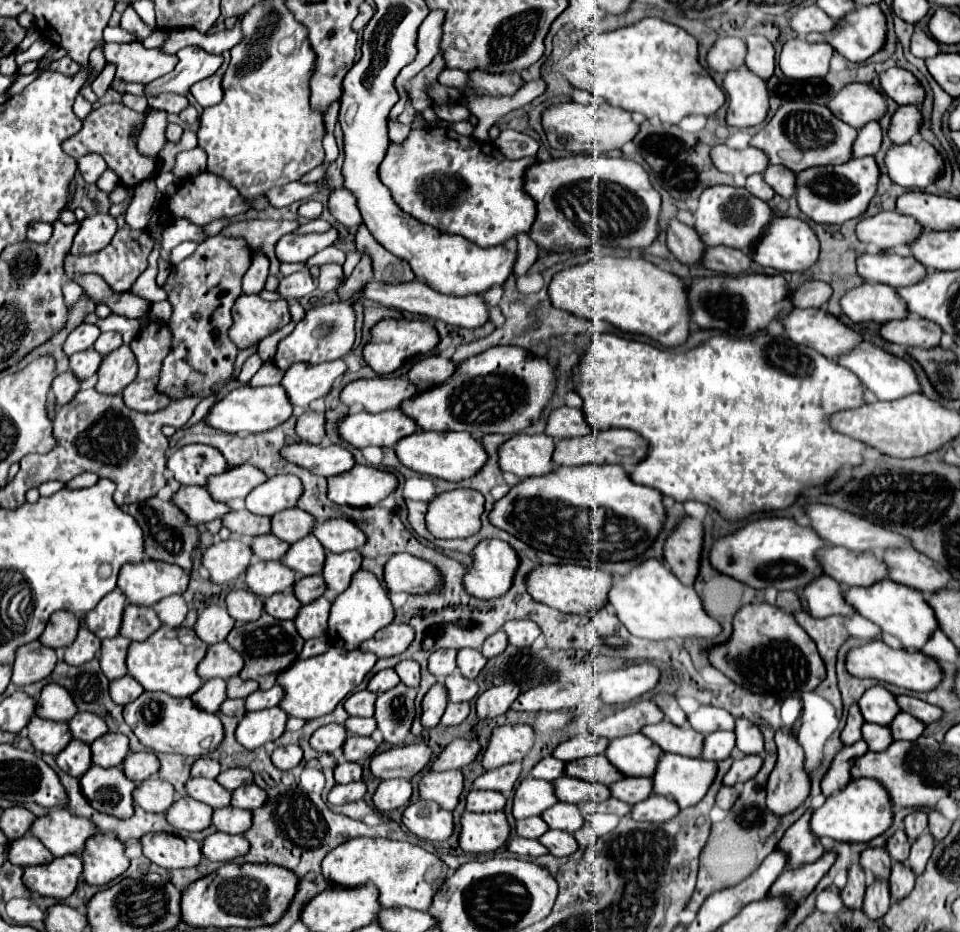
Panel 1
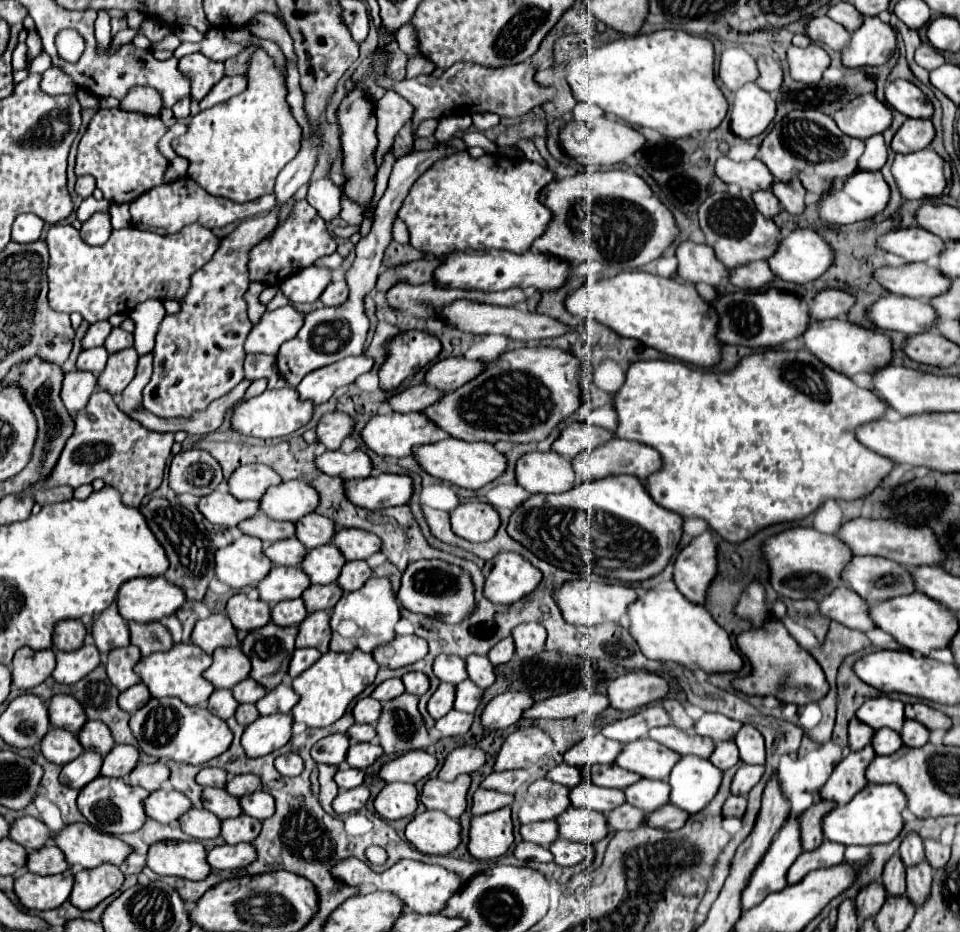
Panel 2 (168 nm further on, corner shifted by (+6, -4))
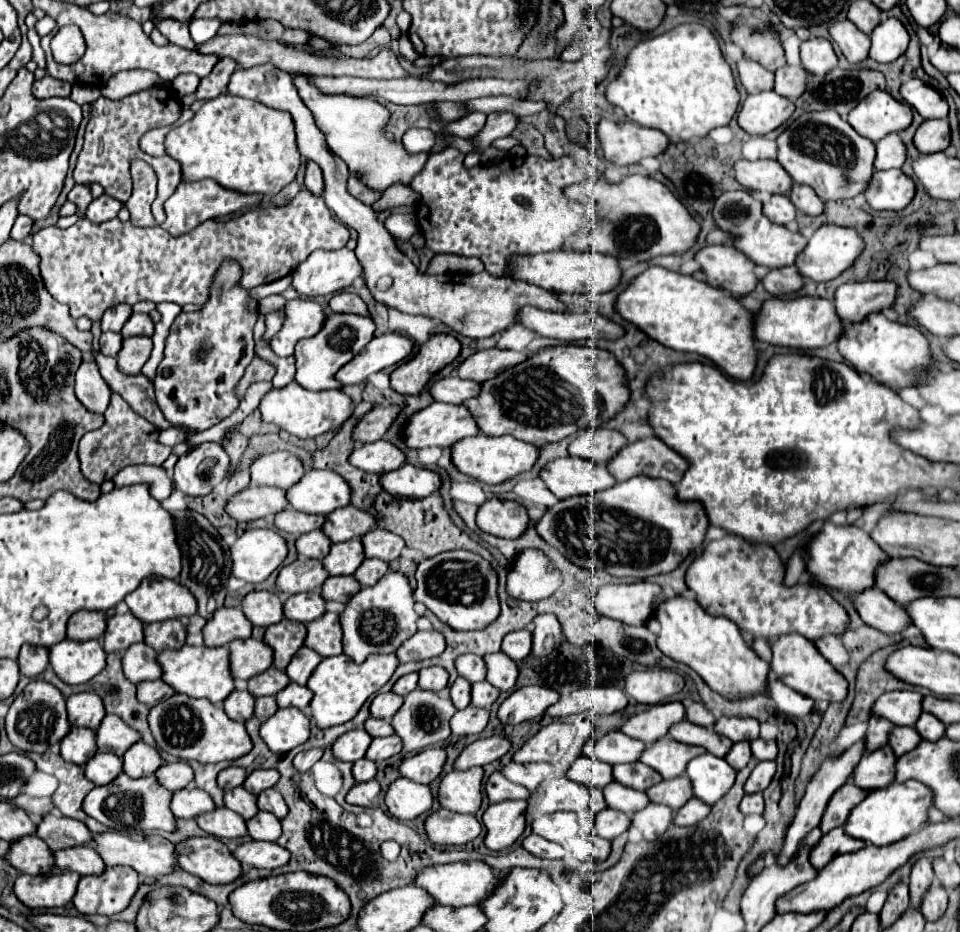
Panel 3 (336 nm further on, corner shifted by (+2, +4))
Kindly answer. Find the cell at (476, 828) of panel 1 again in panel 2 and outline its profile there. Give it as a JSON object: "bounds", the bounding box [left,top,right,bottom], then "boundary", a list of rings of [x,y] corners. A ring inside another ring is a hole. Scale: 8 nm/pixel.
{"bounds":[469,808,513,860],"boundary":[[[511,808],[495,810],[471,820],[469,854],[477,860],[495,860],[503,856],[513,842]]]}

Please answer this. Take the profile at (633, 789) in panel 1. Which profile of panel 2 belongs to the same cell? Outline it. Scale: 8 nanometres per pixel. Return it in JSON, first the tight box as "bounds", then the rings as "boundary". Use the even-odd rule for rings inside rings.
{"bounds":[625,780,671,812],"boundary":[[[639,780],[639,784],[633,784],[631,788],[625,788],[627,802],[645,810],[645,812],[655,812],[657,808],[669,804],[669,794],[671,786],[667,782],[659,780]]]}

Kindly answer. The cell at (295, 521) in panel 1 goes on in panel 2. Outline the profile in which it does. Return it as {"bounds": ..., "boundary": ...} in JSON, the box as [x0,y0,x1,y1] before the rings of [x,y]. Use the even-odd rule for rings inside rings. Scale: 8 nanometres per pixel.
{"bounds":[297,512,337,550],"boundary":[[[315,512],[297,522],[297,538],[309,550],[323,544],[331,544],[331,540],[335,538],[335,532],[337,532],[337,524],[327,516],[321,516]]]}

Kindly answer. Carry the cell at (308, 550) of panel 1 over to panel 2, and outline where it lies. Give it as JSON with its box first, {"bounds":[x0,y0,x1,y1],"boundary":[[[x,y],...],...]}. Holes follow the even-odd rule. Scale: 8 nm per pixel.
{"bounds":[301,544,345,584],"boundary":[[[325,544],[309,550],[301,562],[301,568],[307,572],[313,584],[331,584],[341,574],[345,562],[345,556],[339,552],[339,548],[335,548],[335,544]]]}

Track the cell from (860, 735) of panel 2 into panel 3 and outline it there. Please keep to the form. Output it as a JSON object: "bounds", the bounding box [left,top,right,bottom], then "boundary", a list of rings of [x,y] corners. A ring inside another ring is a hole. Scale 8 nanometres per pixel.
{"bounds":[865,716,891,752],"boundary":[[[871,716],[867,722],[867,734],[865,734],[865,752],[873,752],[875,748],[887,744],[887,736],[891,730],[891,722],[883,720],[879,716]]]}

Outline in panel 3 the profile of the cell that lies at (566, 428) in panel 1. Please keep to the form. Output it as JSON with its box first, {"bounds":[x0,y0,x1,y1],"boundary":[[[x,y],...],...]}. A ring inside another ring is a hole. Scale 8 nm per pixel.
{"bounds":[569,428,627,464],"boundary":[[[587,428],[577,432],[569,444],[569,454],[585,458],[593,464],[607,464],[607,460],[617,454],[627,444],[627,438],[619,430],[609,428]]]}

